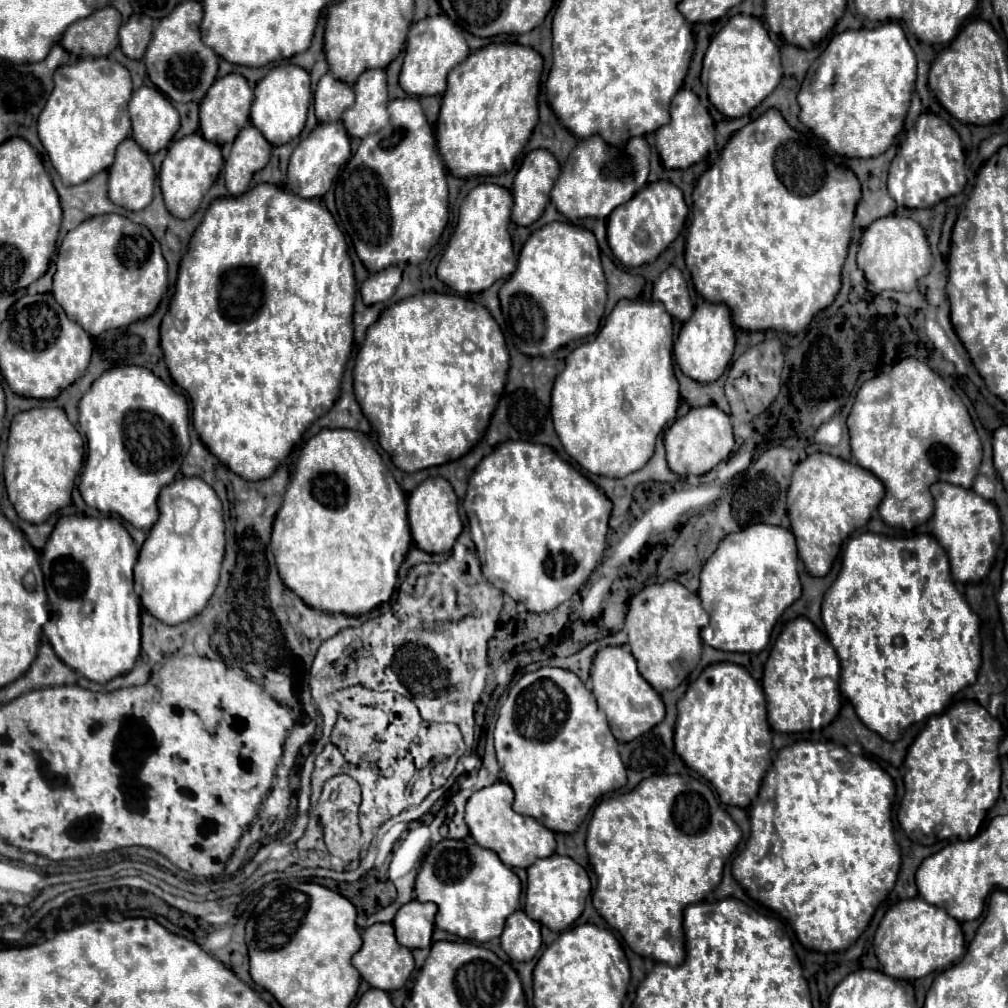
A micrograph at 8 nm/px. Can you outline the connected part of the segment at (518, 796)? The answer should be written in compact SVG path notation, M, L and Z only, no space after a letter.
M541 667L533 673L525 673L511 687L499 709L495 751L499 767L505 773L505 781L515 791L513 809L521 815L533 817L553 833L575 833L601 795L627 783L625 765L617 751L617 739L611 735L607 719L603 711L599 711L593 693L575 673L557 667Z

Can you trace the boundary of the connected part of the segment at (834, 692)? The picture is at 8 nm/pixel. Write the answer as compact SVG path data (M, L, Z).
M807 617L793 619L777 637L761 683L767 697L769 725L779 733L819 731L835 720L842 707L839 657L829 639Z

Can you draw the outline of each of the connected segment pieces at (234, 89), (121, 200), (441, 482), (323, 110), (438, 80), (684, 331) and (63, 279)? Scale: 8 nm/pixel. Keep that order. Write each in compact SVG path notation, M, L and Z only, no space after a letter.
M229 73L221 79L217 79L211 85L211 91L201 101L199 117L201 117L201 133L207 141L213 141L217 145L227 145L235 141L235 135L247 125L249 121L249 107L253 103L253 89L249 87L247 79L239 73Z
M129 137L117 147L115 163L109 167L109 199L125 207L129 211L141 211L145 209L153 199L153 183L155 183L155 169L149 161L149 155Z
M429 477L423 483L417 485L417 489L409 495L407 499L409 505L409 525L411 525L411 535L413 541L417 543L419 549L427 551L427 553L443 553L449 551L455 543L455 539L459 537L463 525L459 519L459 511L457 511L457 495L451 487L451 483L443 477Z
M331 73L323 75L319 79L319 85L317 85L315 97L313 97L317 121L321 121L321 123L339 121L343 111L347 107L351 107L353 101L355 101L355 93L353 93L351 85L337 81Z
M447 15L425 17L411 25L409 29L409 53L405 49L405 61L401 69L399 83L409 95L441 95L447 87L449 71L459 65L469 55L463 31L447 19Z
M701 303L695 307L691 319L683 323L673 347L673 357L683 375L687 375L689 379L699 383L713 383L723 375L725 367L729 365L733 347L735 347L735 333L729 309L723 307L721 303Z
M107 213L83 221L79 227L69 231L57 253L57 273L53 275L53 297L65 309L67 317L79 323L91 337L101 335L109 329L131 325L139 319L147 319L155 313L167 291L167 263L161 255L159 241L149 229L129 221L123 215Z

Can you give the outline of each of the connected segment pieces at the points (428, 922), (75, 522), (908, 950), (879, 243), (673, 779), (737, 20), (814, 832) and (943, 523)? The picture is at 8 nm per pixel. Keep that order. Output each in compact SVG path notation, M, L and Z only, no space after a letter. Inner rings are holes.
M415 899L405 903L393 919L399 945L409 947L409 949L431 947L435 913L437 913L435 903L421 903Z
M77 515L59 519L41 555L45 589L49 603L53 603L53 615L45 623L43 633L47 635L49 643L53 637L53 649L63 663L95 683L107 683L113 677L131 671L139 657L141 605L139 597L133 591L133 565L137 561L137 555L139 550L119 519L91 519Z
M921 897L895 903L881 919L875 933L875 955L883 971L895 979L919 979L935 971L943 971L961 961L965 939L961 923L947 915L945 909L927 903Z
M887 215L873 221L865 229L857 253L857 265L865 273L865 279L875 289L913 291L917 287L917 281L931 271L933 257L931 257L925 231L917 221L899 215Z
M653 775L629 793L603 799L591 815L587 853L597 875L593 907L621 933L623 941L637 955L667 965L681 965L685 961L683 911L687 905L703 901L705 895L719 885L725 861L735 851L739 839L741 829L721 809L707 783L691 775Z
M735 15L727 21L727 25L713 37L709 49L707 49L707 59L711 59L709 67L709 101L721 111L725 117L743 117L749 115L767 95L773 93L773 89L779 85L783 69L779 61L779 47L769 39L767 29L757 17L747 17L747 15Z
M801 741L789 747L783 747L777 753L777 759L773 761L771 769L767 771L763 785L759 789L759 799L756 799L749 810L749 818L751 825L751 837L743 849L743 853L739 853L733 859L731 871L733 877L745 887L747 895L755 901L759 901L761 905L769 907L771 911L779 913L795 931L797 939L801 941L803 947L811 949L811 951L819 951L819 953L833 953L833 951L845 951L849 949L859 935L865 931L865 927L869 925L871 917L873 917L876 909L881 905L881 901L889 895L889 891L895 887L897 875L899 875L899 867L901 867L901 849L893 837L893 823L891 823L891 803L895 797L895 785L893 779L871 759L863 757L863 755L853 755L849 753L843 745L837 743L811 743L811 741Z
M933 483L931 485L935 515L931 519L931 531L939 545L947 551L951 563L951 575L961 583L981 581L995 559L997 547L1001 545L1001 521L993 501L979 497L971 489L963 489L951 483Z

